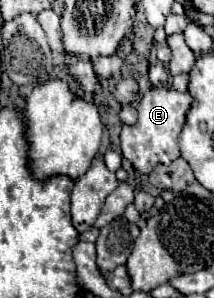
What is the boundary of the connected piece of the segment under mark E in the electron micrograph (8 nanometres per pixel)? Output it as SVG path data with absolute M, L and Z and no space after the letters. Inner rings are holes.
M150 88L142 94L138 102L138 122L134 126L122 126L120 132L120 146L126 160L132 162L132 166L140 174L150 174L156 164L172 164L176 158L180 158L178 152L178 132L182 130L186 108L190 108L190 94L188 92L176 92L174 88Z

